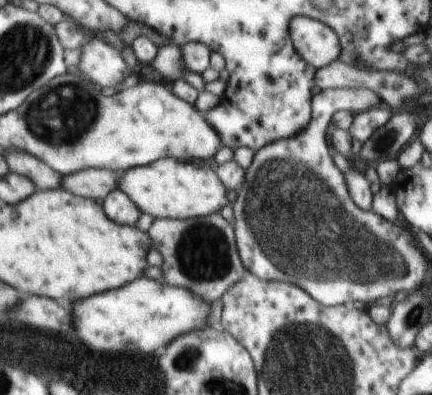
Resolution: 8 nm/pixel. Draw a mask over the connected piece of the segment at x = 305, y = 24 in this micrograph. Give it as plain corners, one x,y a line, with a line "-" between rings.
292,16
288,24
288,36
306,64
319,69
332,62
340,54
338,36
328,25
316,22
308,16

